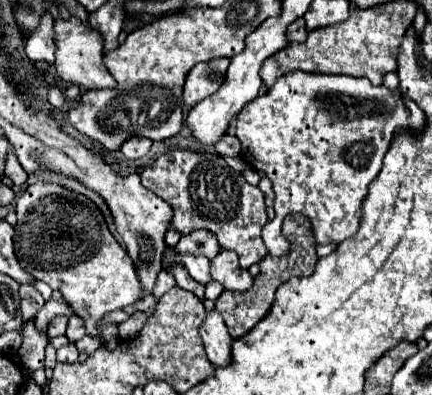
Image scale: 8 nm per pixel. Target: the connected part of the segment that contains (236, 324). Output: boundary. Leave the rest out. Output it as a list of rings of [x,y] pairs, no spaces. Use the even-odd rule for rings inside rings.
[[[293,213],[289,215],[285,221],[283,221],[283,235],[291,241],[293,245],[293,251],[287,255],[287,257],[271,257],[267,255],[259,265],[261,265],[261,273],[253,279],[253,285],[251,289],[247,291],[223,291],[219,295],[219,299],[215,301],[215,309],[221,313],[227,329],[229,329],[229,335],[233,339],[239,339],[243,335],[247,335],[247,331],[251,331],[271,309],[273,301],[275,301],[275,291],[281,283],[289,281],[291,277],[307,277],[315,271],[315,265],[317,265],[317,243],[315,243],[315,237],[313,237],[313,231],[311,231],[311,221],[305,217],[305,215],[299,215],[299,213]]]

